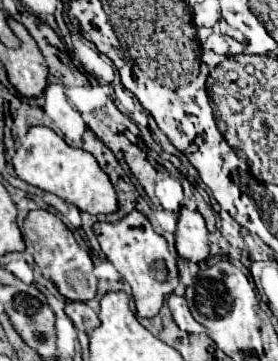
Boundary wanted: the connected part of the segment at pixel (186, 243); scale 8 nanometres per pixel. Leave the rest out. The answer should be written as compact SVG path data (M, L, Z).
M187 207L179 211L175 247L179 257L193 263L205 261L209 257L209 231L197 211L189 211Z

